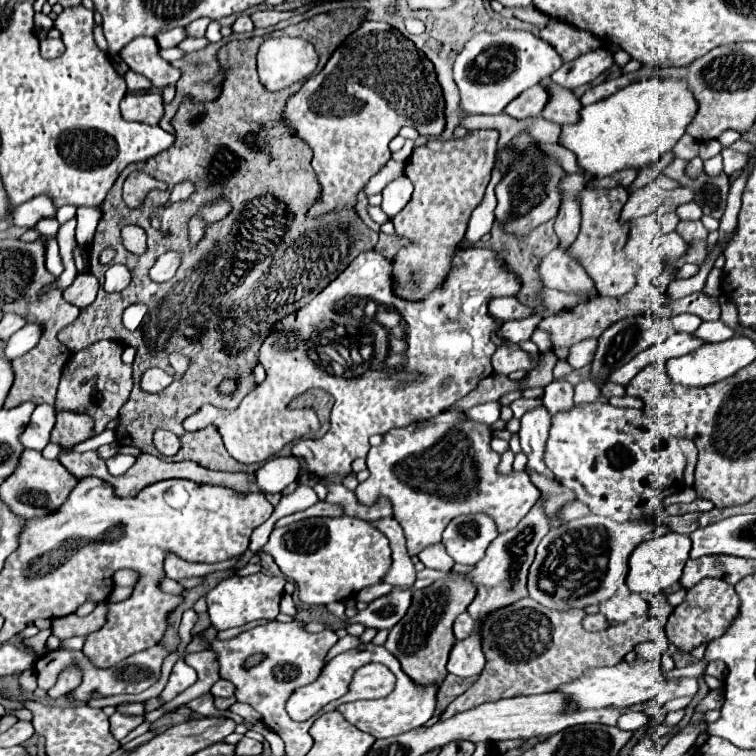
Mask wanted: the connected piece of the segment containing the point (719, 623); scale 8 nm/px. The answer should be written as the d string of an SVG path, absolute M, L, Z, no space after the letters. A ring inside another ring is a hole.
M704 578L704 582L696 584L688 590L686 600L674 608L666 624L666 636L670 644L674 644L680 652L690 654L700 644L710 644L712 640L726 634L728 626L740 612L740 598L732 584L716 578Z

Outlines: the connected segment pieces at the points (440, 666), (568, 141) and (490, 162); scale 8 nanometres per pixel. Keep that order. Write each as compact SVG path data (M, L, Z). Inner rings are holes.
M450 572L446 578L432 582L428 588L412 592L412 604L406 616L390 630L384 646L398 658L404 674L414 684L440 686L444 682L448 674L446 662L456 640L452 624L458 614L466 612L468 604L472 604L474 598L476 598L476 586L470 582L468 576L460 576L458 572Z
M648 78L648 80L628 84L626 88L622 88L620 92L612 94L606 100L584 106L580 110L580 122L564 126L560 140L562 140L564 148L568 148L576 154L576 158L584 170L594 174L596 178L604 178L604 176L614 174L616 170L622 170L624 166L642 168L642 166L658 162L660 156L666 154L686 132L686 126L696 116L696 110L698 110L698 102L692 96L692 92L688 90L684 80Z
M470 130L462 140L432 140L416 148L408 158L406 176L414 184L414 194L404 210L392 218L396 234L412 242L400 248L392 260L392 292L398 298L420 302L436 290L448 274L456 250L464 244L470 214L484 198L496 160L497 142L496 130ZM408 206L414 208L412 216L408 216ZM422 252L426 252L426 260L422 260Z

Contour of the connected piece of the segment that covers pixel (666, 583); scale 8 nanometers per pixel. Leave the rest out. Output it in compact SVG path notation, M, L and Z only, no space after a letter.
M668 532L660 538L650 540L650 542L642 542L630 554L630 572L628 572L628 578L626 578L628 588L632 592L638 592L638 594L664 592L666 588L670 588L674 582L680 580L682 568L688 560L688 554L690 554L690 548L692 548L690 538L682 536L682 534L674 534L674 532Z

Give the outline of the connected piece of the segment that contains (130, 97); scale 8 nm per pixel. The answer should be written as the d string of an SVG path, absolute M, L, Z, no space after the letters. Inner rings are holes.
M146 92L146 94L126 94L122 100L122 118L130 122L142 122L150 126L158 126L160 118L164 116L164 106L160 102L160 94Z

